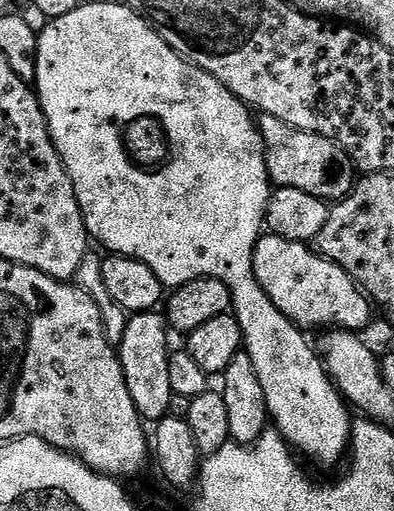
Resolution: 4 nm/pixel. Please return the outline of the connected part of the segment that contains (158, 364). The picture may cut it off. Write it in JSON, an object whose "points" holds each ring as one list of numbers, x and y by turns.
{"points":[[150,310,132,315,127,321,127,329,123,335,123,343,118,345,119,361,125,370,125,378,129,386,129,394,133,394,133,402,140,416,147,422,158,422,172,411,173,393,169,382,169,347,167,348,167,332,169,321,166,315]]}

